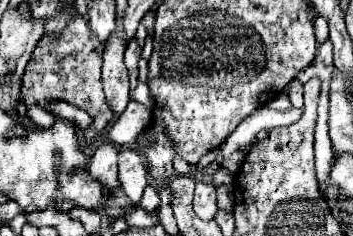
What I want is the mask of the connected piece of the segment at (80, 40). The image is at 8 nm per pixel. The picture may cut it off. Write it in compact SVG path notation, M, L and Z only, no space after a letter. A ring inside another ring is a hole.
M77 17L75 21L71 21L67 29L63 29L61 37L53 35L43 37L35 47L21 77L21 91L25 95L23 101L27 105L43 105L49 99L59 99L85 109L93 117L93 125L85 131L85 139L93 141L103 131L103 127L109 121L113 121L113 109L103 93L101 63L103 63L101 41L95 37L89 25L81 17Z

